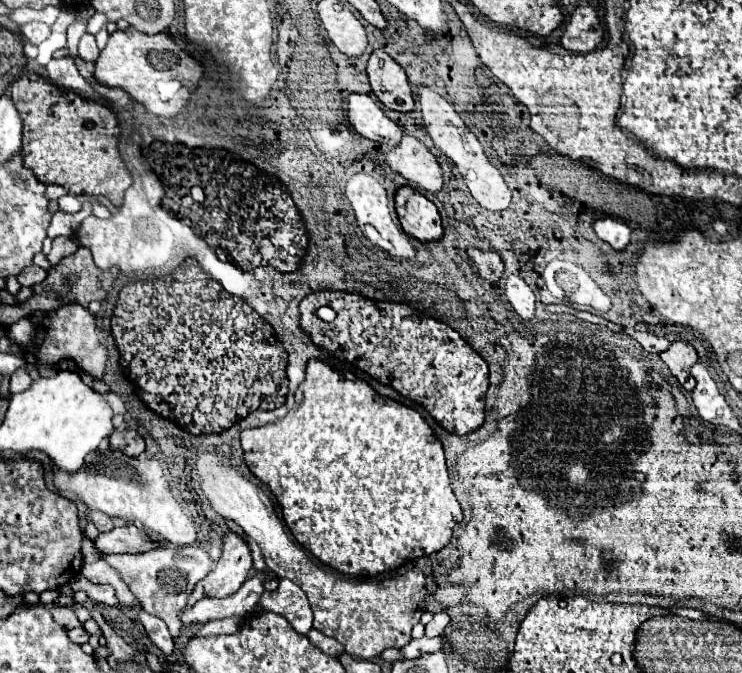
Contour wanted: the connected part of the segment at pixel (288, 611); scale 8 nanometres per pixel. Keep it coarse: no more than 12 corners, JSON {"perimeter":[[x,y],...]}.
{"perimeter":[[280,579],[258,599],[262,611],[282,615],[296,633],[312,629],[306,593]]}

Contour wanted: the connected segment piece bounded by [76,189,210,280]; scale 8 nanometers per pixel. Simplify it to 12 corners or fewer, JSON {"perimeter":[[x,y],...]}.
{"perimeter":[[136,189],[76,231],[98,269],[170,275],[210,251]]}

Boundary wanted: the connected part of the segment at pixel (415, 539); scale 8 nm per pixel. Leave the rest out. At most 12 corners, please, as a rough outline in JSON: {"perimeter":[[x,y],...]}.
{"perimeter":[[310,359],[242,431],[296,541],[370,579],[462,521],[418,411]]}

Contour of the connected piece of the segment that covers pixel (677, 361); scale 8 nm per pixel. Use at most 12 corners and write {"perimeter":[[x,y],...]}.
{"perimeter":[[686,341],[672,343],[660,353],[672,375],[694,389],[690,367],[698,361]]}

